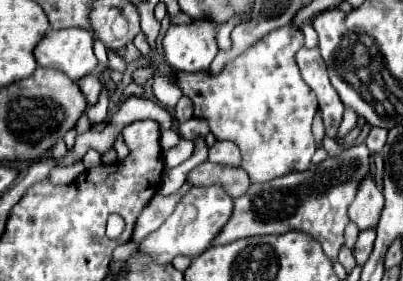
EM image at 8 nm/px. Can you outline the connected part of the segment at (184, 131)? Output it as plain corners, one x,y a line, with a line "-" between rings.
189,119
189,121
185,121
185,123
179,125
179,131
177,133
179,133
181,139
195,141
195,139
205,137
209,133
209,125
203,119

